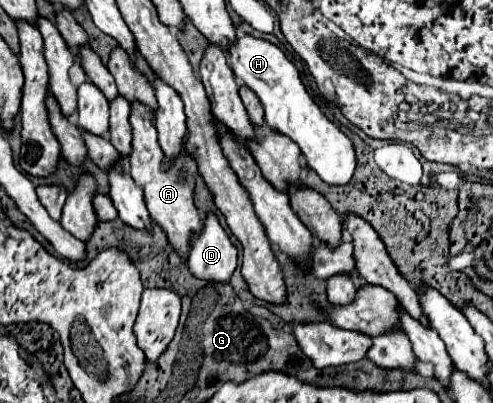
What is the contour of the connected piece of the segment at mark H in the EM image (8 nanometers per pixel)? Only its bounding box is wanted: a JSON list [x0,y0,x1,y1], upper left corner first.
[227,36,357,186]

